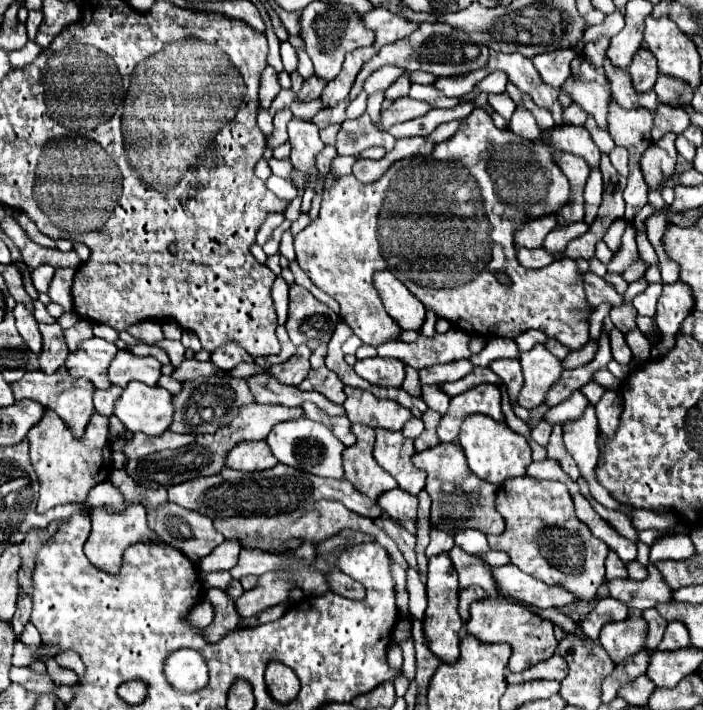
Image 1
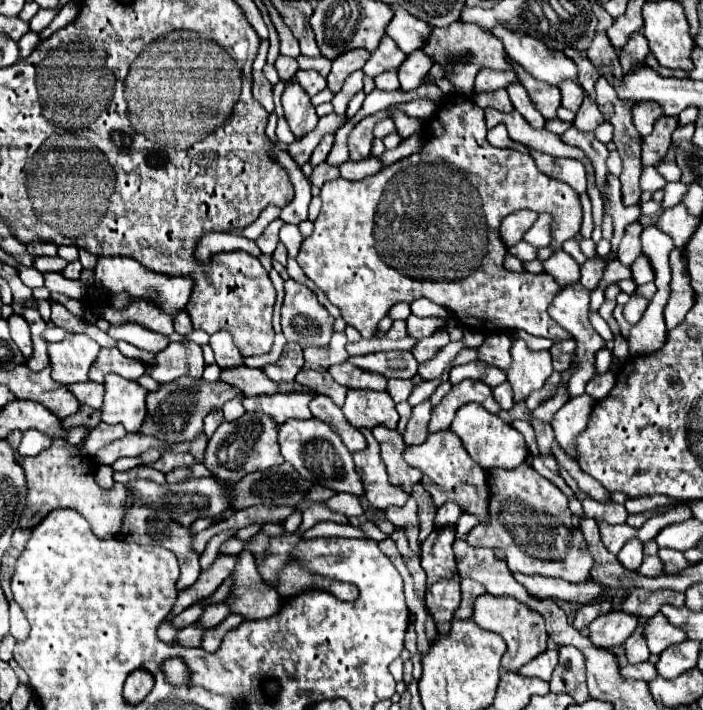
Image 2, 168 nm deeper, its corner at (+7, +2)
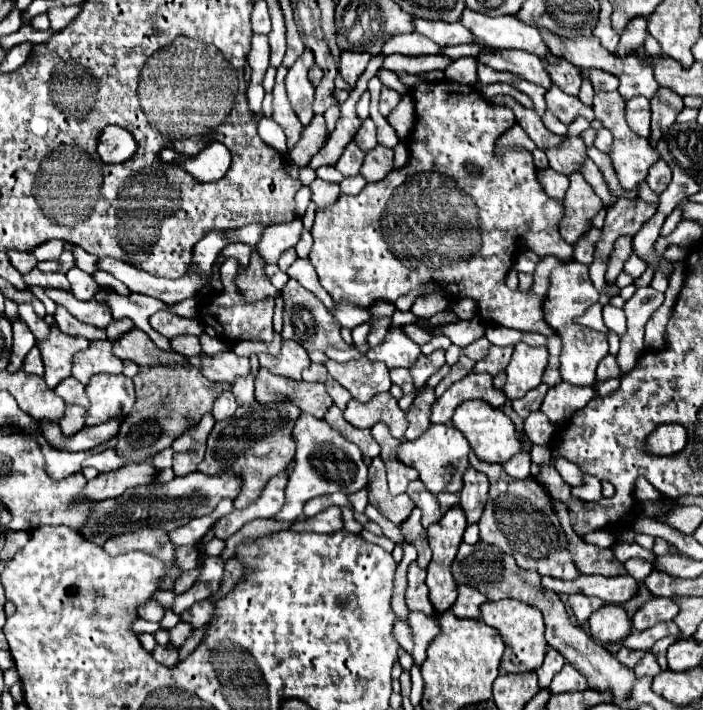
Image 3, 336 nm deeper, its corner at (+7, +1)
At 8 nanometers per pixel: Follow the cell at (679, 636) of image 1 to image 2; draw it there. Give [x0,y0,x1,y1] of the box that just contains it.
[645,613,687,655]

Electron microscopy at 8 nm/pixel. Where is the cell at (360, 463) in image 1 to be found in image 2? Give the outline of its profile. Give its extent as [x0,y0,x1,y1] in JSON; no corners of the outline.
[353,429,409,509]

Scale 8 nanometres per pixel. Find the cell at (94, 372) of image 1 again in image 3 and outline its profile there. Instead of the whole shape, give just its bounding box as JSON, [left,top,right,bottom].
[37,326,89,388]

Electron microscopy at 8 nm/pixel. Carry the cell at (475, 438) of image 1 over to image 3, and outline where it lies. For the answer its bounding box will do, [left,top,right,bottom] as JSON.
[453,400,521,462]

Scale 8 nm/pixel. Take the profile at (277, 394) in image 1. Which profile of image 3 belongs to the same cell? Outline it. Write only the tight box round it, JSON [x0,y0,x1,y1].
[201,352,249,382]

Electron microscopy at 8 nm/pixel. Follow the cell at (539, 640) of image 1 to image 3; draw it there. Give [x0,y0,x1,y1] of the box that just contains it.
[481,600,547,672]

